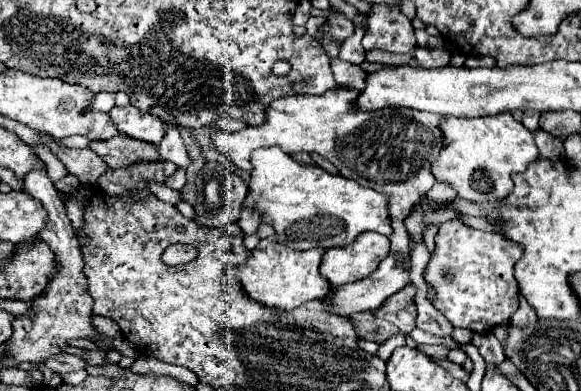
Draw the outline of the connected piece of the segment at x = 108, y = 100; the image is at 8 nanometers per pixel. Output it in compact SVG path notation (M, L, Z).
M97 93L93 101L93 109L109 113L115 107L115 93Z

